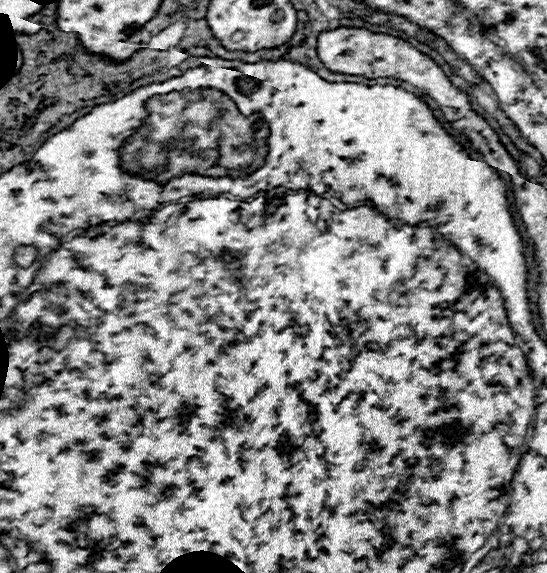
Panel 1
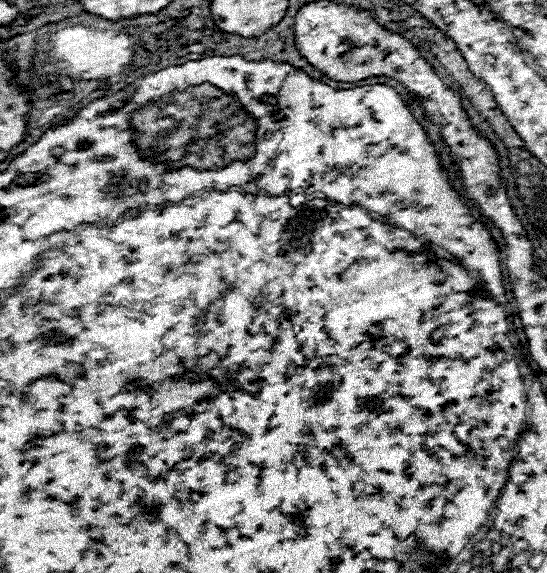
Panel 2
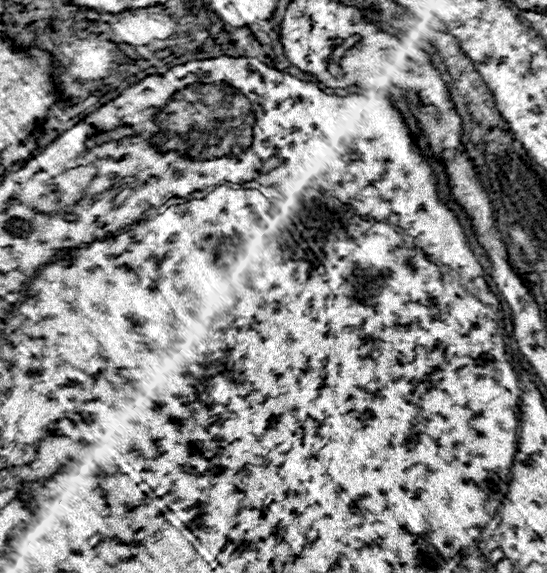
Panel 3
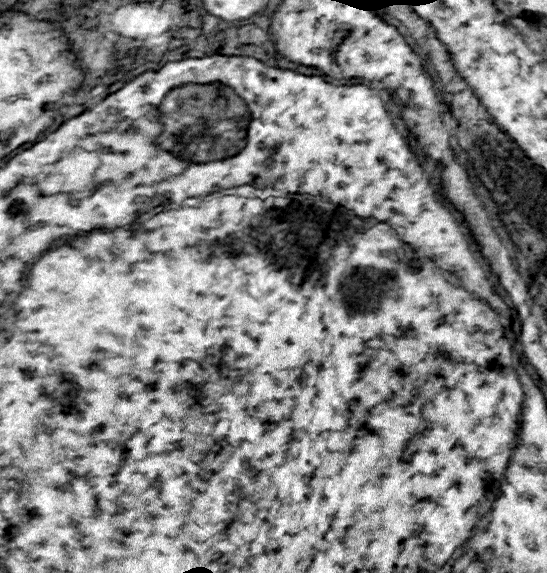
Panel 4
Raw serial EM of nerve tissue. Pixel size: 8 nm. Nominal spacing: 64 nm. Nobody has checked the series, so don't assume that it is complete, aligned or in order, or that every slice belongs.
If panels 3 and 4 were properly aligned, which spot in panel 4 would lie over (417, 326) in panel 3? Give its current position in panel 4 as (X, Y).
(420, 332)

